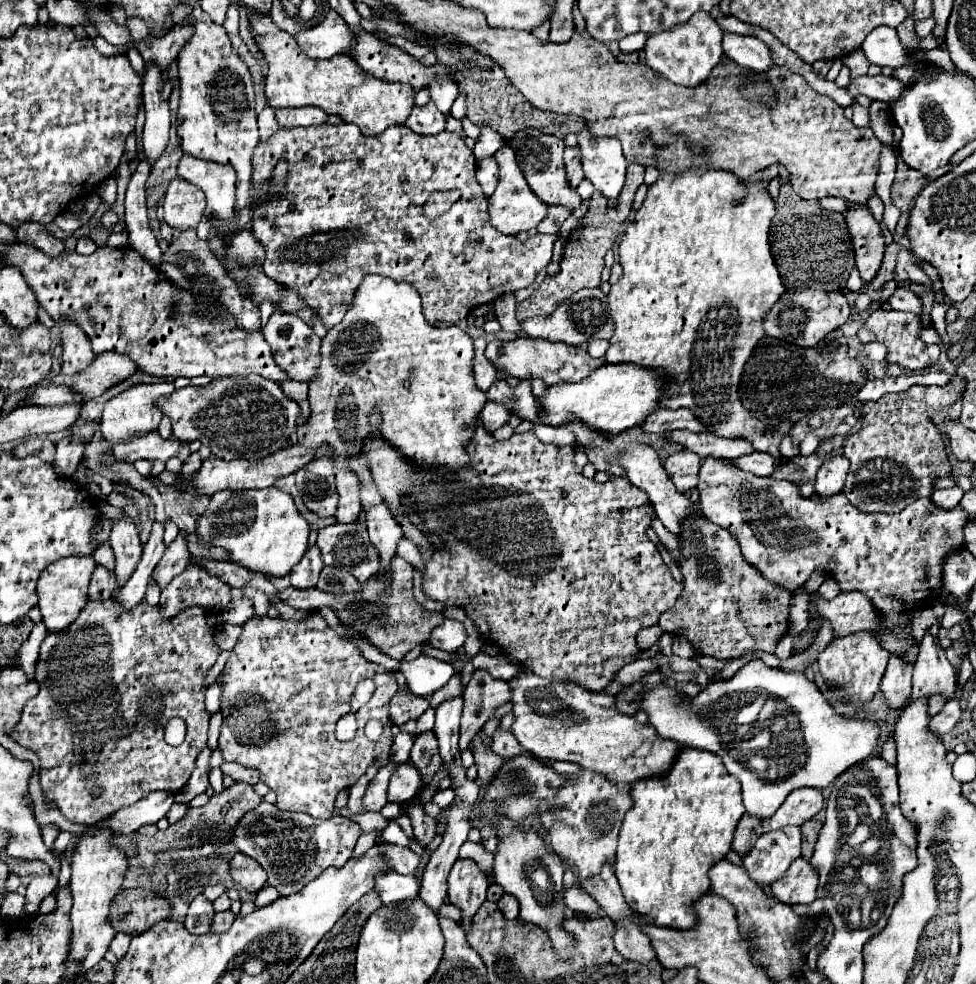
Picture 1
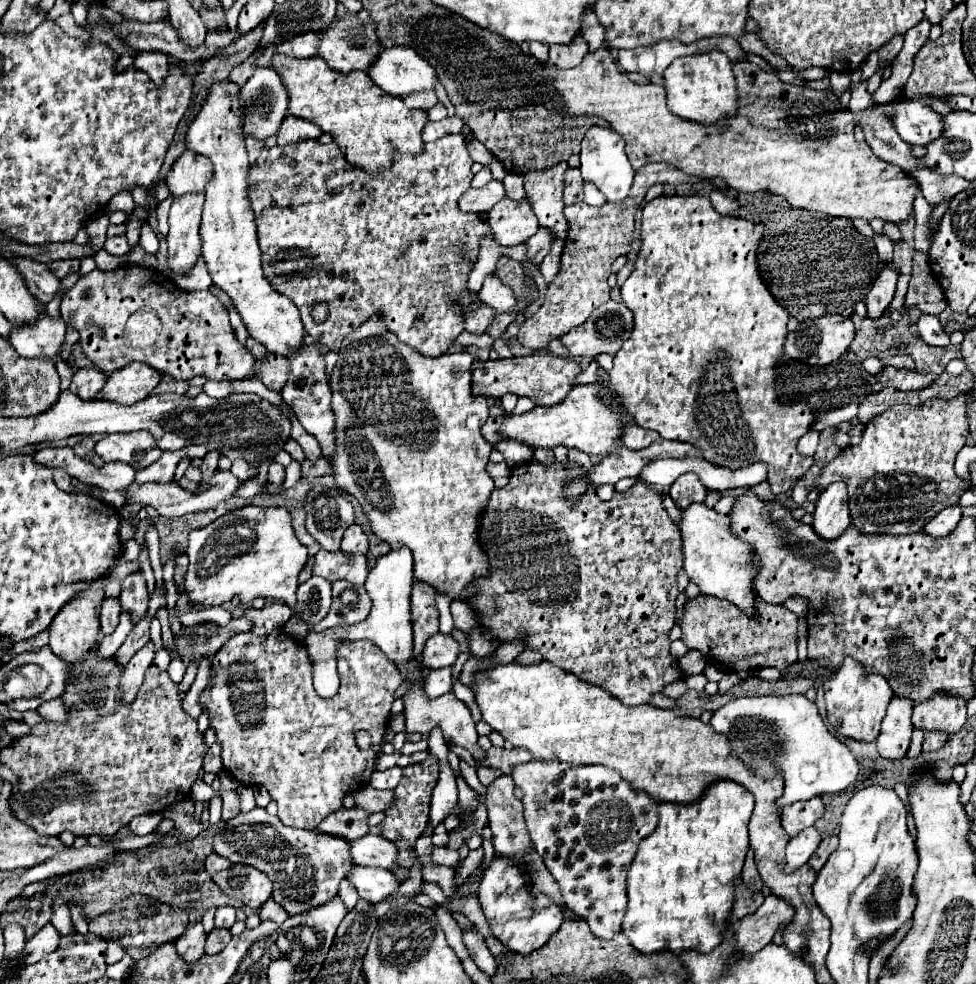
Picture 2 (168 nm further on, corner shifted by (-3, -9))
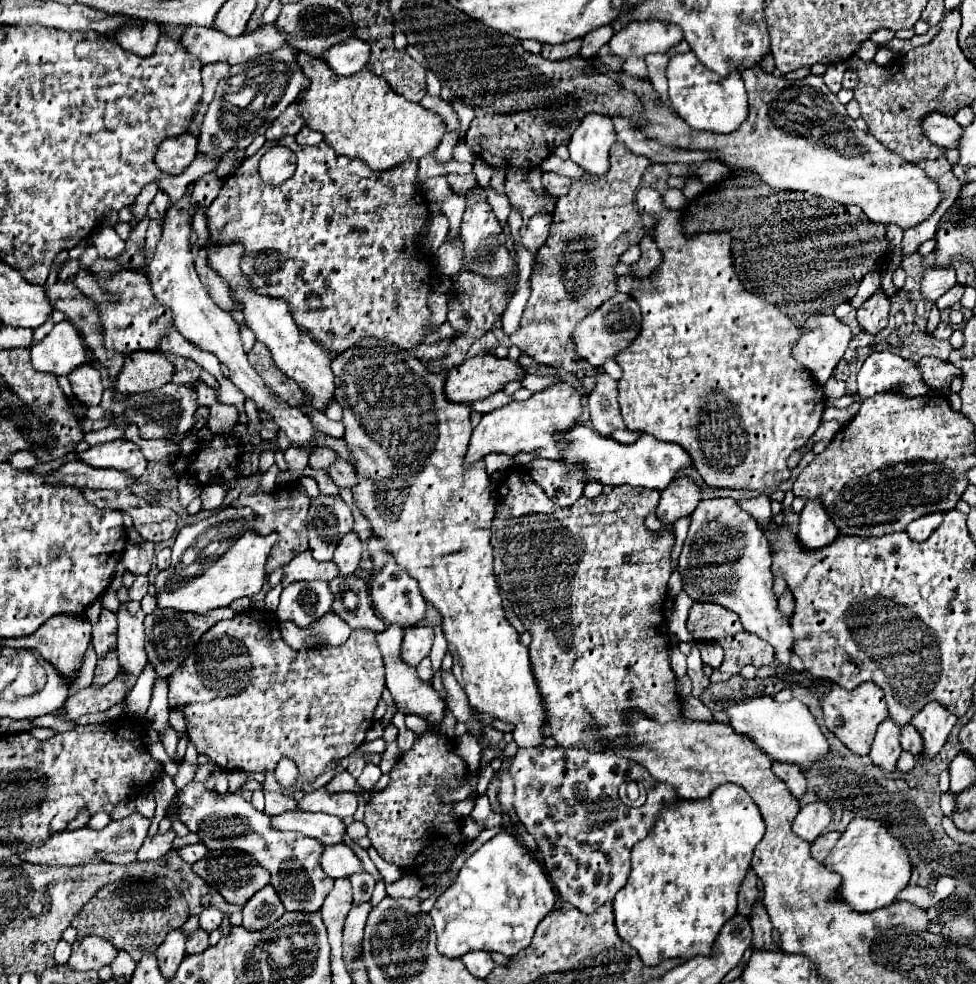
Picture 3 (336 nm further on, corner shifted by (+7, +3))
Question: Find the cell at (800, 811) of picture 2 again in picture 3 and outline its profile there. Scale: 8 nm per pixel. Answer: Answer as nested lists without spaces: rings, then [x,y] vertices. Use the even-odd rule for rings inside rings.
[[[772,760],[772,772],[790,788],[794,798],[800,798],[802,794],[806,794],[806,778],[804,778],[802,770],[796,768],[794,764],[784,764],[784,762]]]

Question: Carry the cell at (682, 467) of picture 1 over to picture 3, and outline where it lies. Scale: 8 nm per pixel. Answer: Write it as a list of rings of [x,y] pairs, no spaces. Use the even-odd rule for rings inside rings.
[[[680,478],[670,482],[670,486],[660,494],[660,504],[656,516],[664,526],[672,526],[678,518],[690,516],[700,502],[700,488],[690,478]]]

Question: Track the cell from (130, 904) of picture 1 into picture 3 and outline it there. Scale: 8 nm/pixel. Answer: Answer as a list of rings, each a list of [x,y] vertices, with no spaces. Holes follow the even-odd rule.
[[[166,878],[142,880],[138,884],[114,882],[104,884],[104,888],[96,892],[96,896],[78,912],[78,916],[74,916],[72,928],[78,930],[78,938],[96,934],[112,942],[118,950],[128,952],[134,962],[140,962],[144,950],[156,952],[166,934],[180,928],[188,916],[186,900],[182,898],[176,884],[168,882]]]

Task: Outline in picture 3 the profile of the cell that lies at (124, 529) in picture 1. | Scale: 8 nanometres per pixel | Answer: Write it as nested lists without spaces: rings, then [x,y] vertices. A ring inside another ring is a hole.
[[[128,602],[118,610],[118,658],[120,668],[128,672],[128,692],[136,684],[136,676],[146,666],[146,650],[144,650],[144,612],[140,602]]]

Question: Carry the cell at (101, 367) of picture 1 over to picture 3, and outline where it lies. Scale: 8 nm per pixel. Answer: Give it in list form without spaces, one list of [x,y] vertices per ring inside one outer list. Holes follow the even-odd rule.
[[[132,352],[116,380],[116,392],[138,394],[168,384],[176,368],[162,352]]]

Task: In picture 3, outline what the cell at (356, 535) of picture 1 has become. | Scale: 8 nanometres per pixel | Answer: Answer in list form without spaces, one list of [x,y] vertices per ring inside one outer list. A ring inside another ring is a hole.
[[[306,550],[298,554],[288,566],[282,570],[282,586],[300,580],[332,580],[338,576],[338,568],[334,562],[316,562],[312,552]]]

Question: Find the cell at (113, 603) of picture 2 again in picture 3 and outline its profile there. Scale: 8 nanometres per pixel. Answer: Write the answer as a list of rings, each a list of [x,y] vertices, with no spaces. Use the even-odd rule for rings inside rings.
[[[102,608],[100,620],[92,630],[92,644],[94,644],[98,656],[106,656],[110,650],[116,648],[116,638],[118,638],[116,632],[118,632],[116,616],[110,610]]]

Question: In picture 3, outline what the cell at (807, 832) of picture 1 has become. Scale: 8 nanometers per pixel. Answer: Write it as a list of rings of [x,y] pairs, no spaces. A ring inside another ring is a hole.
[[[826,832],[820,834],[814,842],[812,842],[812,858],[816,858],[818,862],[824,862],[828,852],[834,848],[836,840],[840,838],[840,832]]]

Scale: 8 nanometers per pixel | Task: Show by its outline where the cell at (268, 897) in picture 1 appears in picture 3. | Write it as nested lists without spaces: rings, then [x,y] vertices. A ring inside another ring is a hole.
[[[268,884],[260,892],[256,892],[256,896],[248,900],[248,904],[244,904],[242,924],[248,930],[264,930],[278,918],[282,918],[284,912],[284,904],[280,902],[276,890]]]

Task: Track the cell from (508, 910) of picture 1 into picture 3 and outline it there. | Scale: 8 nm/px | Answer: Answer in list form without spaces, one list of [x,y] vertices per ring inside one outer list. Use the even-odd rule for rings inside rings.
[[[502,830],[492,840],[482,844],[466,860],[456,882],[436,898],[436,904],[430,910],[430,916],[438,936],[438,950],[448,958],[462,958],[466,952],[472,952],[472,950],[516,956],[520,950],[528,948],[536,926],[554,908],[554,902],[556,902],[554,886],[548,880],[542,864],[532,856],[528,848],[522,846],[522,842],[514,834]]]

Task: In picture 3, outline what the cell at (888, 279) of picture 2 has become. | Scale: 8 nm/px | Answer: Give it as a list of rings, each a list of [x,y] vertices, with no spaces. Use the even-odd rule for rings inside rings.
[[[878,290],[870,300],[866,300],[862,308],[856,312],[862,330],[868,334],[882,332],[888,326],[888,316],[890,316],[890,300],[882,294],[882,290]]]

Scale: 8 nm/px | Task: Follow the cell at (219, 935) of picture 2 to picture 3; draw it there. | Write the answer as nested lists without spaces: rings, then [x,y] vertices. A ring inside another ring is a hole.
[[[196,930],[188,936],[188,942],[186,942],[186,956],[190,954],[200,954],[208,948],[208,934],[204,930]]]

